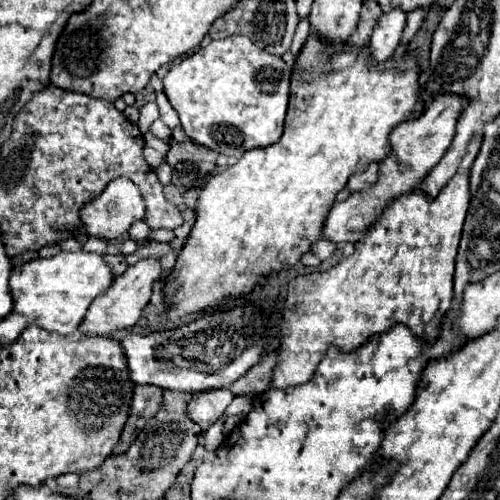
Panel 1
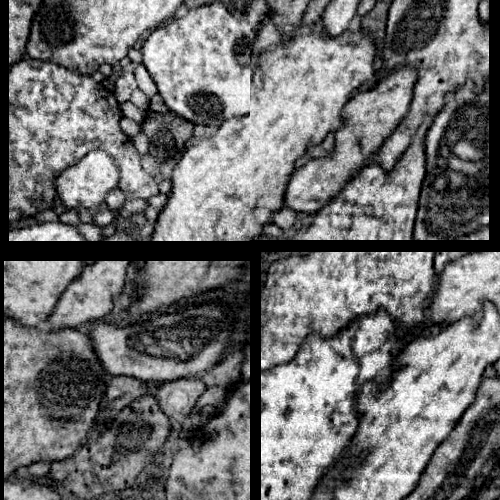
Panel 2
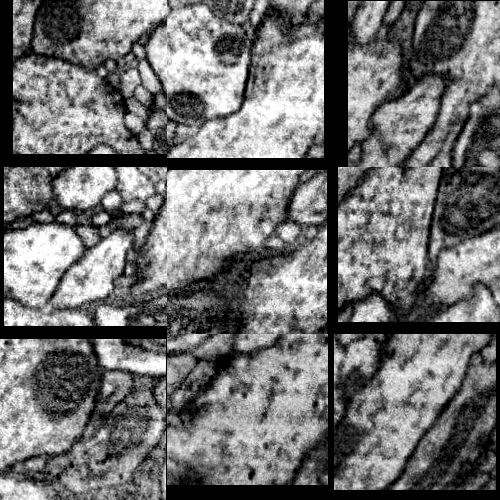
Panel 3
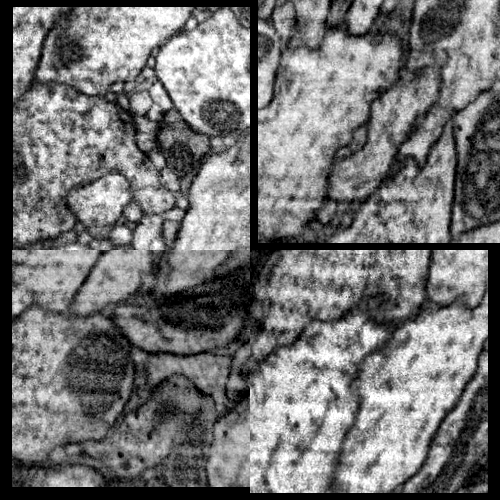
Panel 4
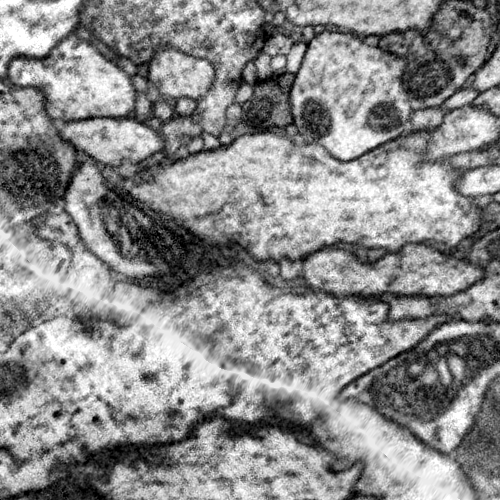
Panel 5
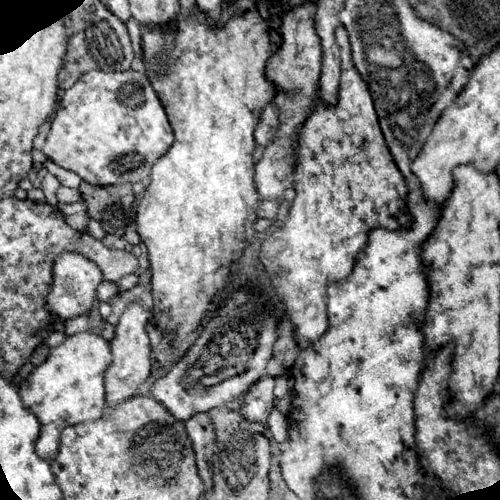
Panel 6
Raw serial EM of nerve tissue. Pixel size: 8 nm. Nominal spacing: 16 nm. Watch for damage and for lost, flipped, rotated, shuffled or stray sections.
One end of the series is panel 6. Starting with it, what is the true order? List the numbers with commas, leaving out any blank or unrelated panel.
6, 1, 3, 2, 5, 4

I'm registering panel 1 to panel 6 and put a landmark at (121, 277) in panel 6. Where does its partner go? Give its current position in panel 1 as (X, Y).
(160, 227)

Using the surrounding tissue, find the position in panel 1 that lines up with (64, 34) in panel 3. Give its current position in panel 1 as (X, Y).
(82, 68)

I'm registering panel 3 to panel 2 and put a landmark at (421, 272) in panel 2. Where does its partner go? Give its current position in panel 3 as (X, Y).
(416, 258)

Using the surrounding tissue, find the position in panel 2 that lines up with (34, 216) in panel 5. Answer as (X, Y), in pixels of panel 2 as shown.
(99, 403)

